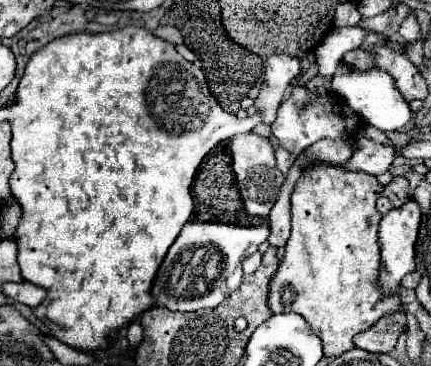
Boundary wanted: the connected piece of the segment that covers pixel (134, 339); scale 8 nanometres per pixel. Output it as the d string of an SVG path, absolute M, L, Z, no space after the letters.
M134 320L130 326L128 326L128 342L130 342L130 346L138 346L140 344L140 340L142 340L142 326L140 326L140 322L138 320Z

